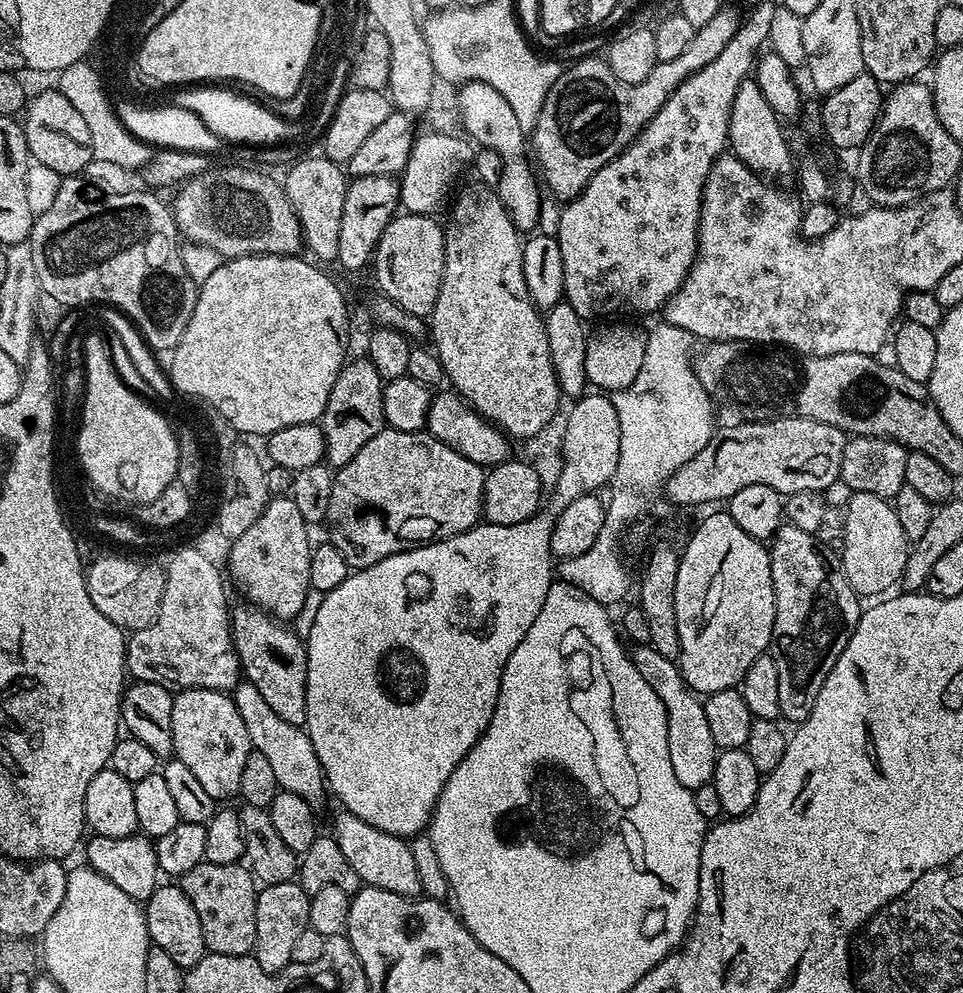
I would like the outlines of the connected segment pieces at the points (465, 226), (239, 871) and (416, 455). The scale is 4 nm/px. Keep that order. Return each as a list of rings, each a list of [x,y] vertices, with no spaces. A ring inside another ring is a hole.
[[[475,186],[468,188],[452,204],[452,221],[444,228],[444,269],[442,270],[442,286],[438,290],[438,302],[434,302],[434,310],[430,317],[430,344],[440,360],[440,365],[444,367],[444,374],[449,384],[455,391],[459,392],[462,399],[472,407],[472,409],[483,416],[507,434],[513,441],[525,442],[532,435],[537,434],[552,418],[557,411],[562,408],[562,393],[558,386],[558,378],[554,374],[554,366],[550,358],[550,342],[546,338],[544,329],[544,316],[541,309],[537,308],[535,302],[530,298],[530,290],[526,290],[526,274],[522,274],[522,254],[524,246],[522,243],[521,229],[514,226],[506,206],[500,201],[499,191]]]
[[[243,863],[199,864],[182,877],[182,887],[202,922],[204,947],[209,953],[246,956],[255,949],[258,881]]]
[[[386,426],[346,466],[335,469],[326,521],[327,539],[342,554],[349,569],[359,570],[382,562],[382,558],[407,552],[409,548],[468,532],[482,520],[485,475],[481,465],[438,442],[427,430],[407,432]]]

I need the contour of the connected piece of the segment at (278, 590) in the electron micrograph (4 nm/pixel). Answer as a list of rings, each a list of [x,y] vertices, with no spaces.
[[[276,494],[269,499],[266,510],[242,534],[232,541],[226,561],[226,572],[250,604],[270,610],[277,619],[292,620],[302,608],[310,587],[310,562],[313,541],[308,541],[310,526],[302,518],[291,495]]]

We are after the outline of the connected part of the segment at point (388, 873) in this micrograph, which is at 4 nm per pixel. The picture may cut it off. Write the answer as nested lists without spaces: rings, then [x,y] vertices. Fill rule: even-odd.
[[[343,810],[337,813],[332,820],[330,832],[335,836],[338,846],[342,846],[342,854],[346,854],[346,862],[354,866],[354,874],[358,874],[361,885],[390,890],[392,894],[419,897],[420,879],[418,869],[414,867],[411,843],[403,836],[386,834],[386,830],[378,830],[370,826],[370,822],[362,822],[362,818],[354,814]]]

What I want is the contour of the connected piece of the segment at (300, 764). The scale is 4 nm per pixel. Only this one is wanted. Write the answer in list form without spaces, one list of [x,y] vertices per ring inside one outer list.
[[[241,682],[236,685],[231,697],[238,706],[238,714],[242,714],[242,722],[246,725],[246,734],[250,734],[254,751],[270,761],[280,789],[298,794],[298,798],[306,798],[306,802],[310,802],[314,809],[323,809],[324,792],[326,796],[324,771],[318,762],[318,754],[314,754],[314,746],[307,731],[301,725],[278,718],[278,714],[274,714],[274,706],[268,705],[266,698],[262,698],[258,686]]]

